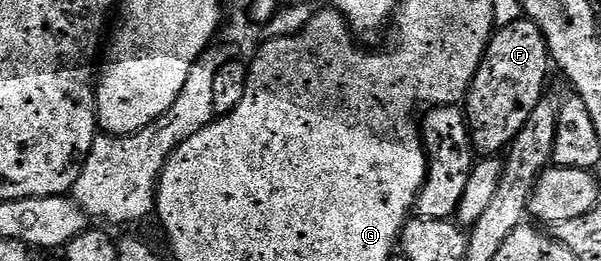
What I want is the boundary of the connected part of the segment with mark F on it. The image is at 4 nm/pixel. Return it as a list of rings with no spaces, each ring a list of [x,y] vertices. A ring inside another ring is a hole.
[[[521,20],[509,26],[500,26],[493,33],[488,44],[488,53],[480,66],[476,79],[472,81],[472,89],[466,95],[466,113],[468,116],[468,131],[472,134],[472,144],[475,153],[480,156],[496,156],[507,151],[513,140],[526,128],[526,120],[534,108],[545,98],[548,86],[548,66],[550,70],[550,55],[546,36],[536,22]]]

